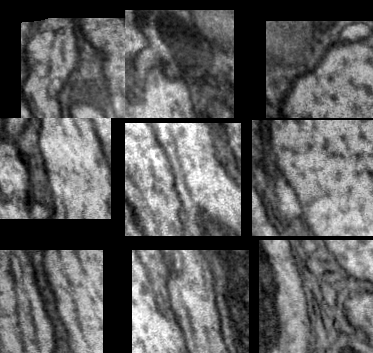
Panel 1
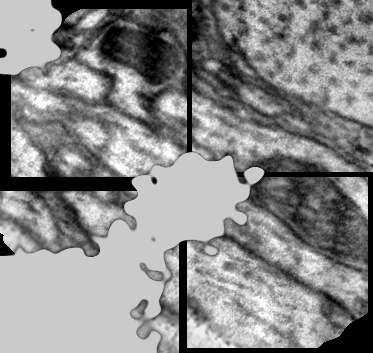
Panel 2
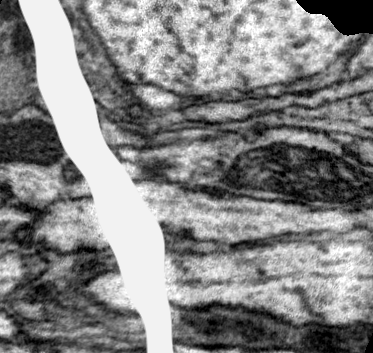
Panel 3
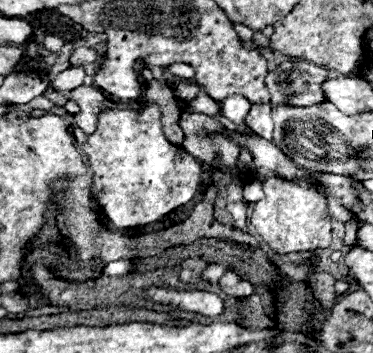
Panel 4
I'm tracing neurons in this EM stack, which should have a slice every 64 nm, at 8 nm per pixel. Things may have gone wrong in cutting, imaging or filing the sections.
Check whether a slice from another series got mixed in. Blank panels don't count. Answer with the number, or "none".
4

